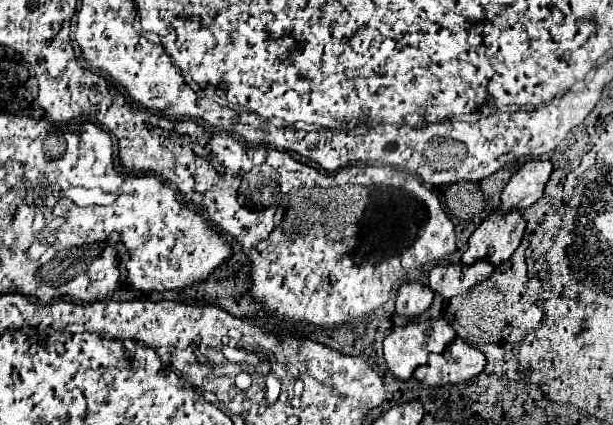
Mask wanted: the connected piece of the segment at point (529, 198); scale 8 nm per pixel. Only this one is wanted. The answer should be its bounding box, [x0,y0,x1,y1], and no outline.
[501,160,551,212]

